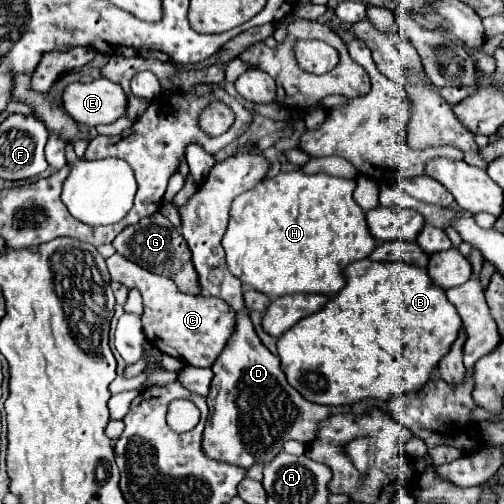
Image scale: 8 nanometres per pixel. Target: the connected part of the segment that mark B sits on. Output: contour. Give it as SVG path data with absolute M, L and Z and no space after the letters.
M371 259L355 261L355 263L351 263L345 269L345 277L347 277L347 285L343 287L343 291L339 291L337 295L333 295L321 311L317 311L317 313L313 313L313 315L309 315L305 319L301 319L289 331L285 331L285 335L279 337L279 341L277 341L277 353L279 353L281 369L285 371L289 385L295 387L307 401L321 403L321 405L347 405L347 403L357 403L357 401L363 401L363 399L389 401L393 397L403 395L403 393L411 393L411 391L417 391L419 387L423 387L423 383L427 383L427 379L429 379L429 373L437 367L437 363L441 361L441 357L447 355L449 347L453 345L453 341L457 339L457 333L461 329L461 319L459 319L455 307L447 301L445 291L431 281L431 277L427 275L425 269L411 267L411 265L401 262L371 261Z

